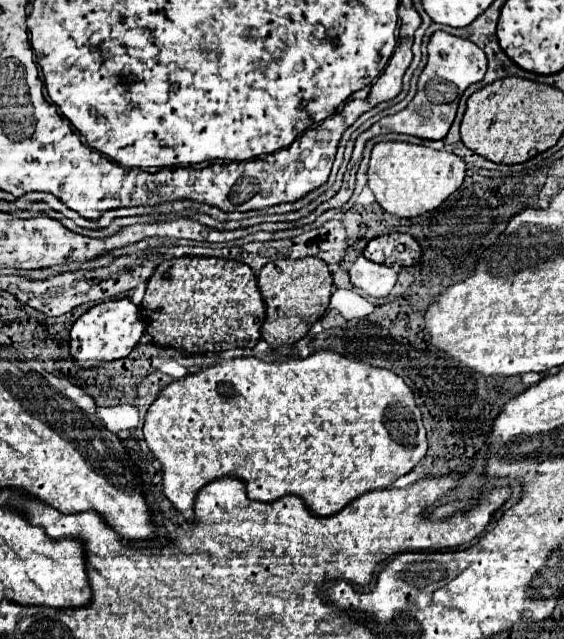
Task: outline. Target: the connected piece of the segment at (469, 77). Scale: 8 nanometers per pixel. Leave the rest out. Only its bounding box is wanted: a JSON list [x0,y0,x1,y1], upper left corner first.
[294,31,486,227]

